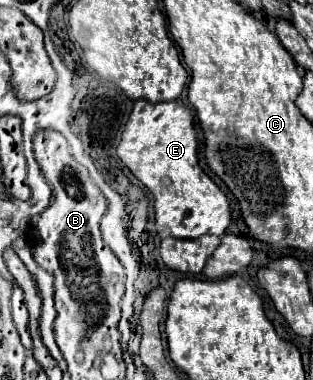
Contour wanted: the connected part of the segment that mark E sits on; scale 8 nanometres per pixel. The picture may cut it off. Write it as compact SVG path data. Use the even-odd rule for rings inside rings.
M144 99L134 103L130 119L122 131L122 139L118 145L120 161L132 171L132 175L152 193L154 197L154 213L156 213L156 231L164 237L174 239L198 239L206 233L224 235L230 223L230 205L220 187L210 179L198 165L198 138L192 125L192 111L180 101L164 101L164 103L148 103Z

